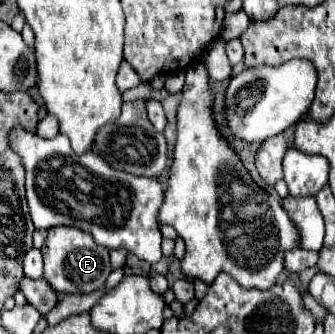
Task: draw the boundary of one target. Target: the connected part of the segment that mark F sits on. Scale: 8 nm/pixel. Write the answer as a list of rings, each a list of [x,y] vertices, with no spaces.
[[[49,228],[45,246],[43,246],[43,258],[45,258],[45,280],[59,292],[59,294],[89,294],[105,286],[107,276],[111,274],[111,260],[109,250],[95,244],[91,240],[89,232],[83,232],[79,228]]]

